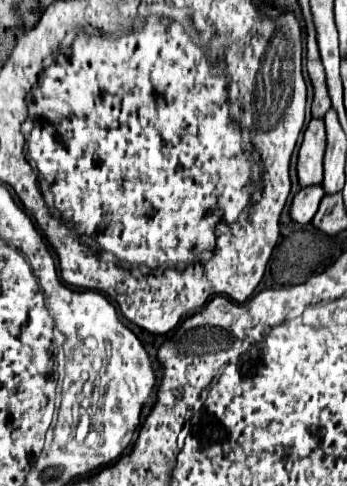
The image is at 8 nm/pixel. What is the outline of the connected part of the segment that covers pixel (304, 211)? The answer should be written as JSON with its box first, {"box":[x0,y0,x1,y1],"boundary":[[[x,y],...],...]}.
{"box":[291,185,323,225],"boundary":[[[313,185],[313,187],[307,187],[307,189],[301,189],[295,197],[293,197],[293,203],[291,203],[291,219],[295,219],[295,223],[299,225],[307,225],[313,215],[317,213],[317,207],[319,207],[319,201],[323,197],[323,189],[321,185]]]}

